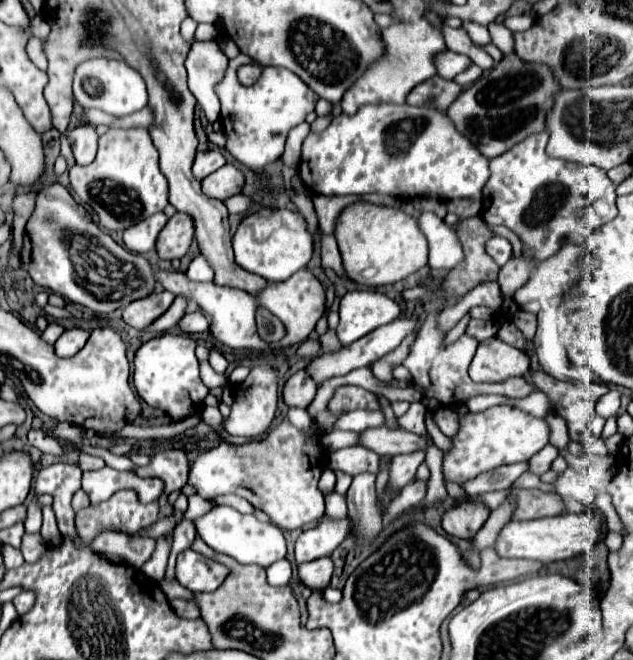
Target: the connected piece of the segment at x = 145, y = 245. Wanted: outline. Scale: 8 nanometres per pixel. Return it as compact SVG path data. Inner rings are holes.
M155 213L153 217L147 217L147 221L141 221L137 225L131 225L129 229L123 229L123 233L121 233L123 243L133 253L153 251L157 235L165 223L167 223L165 213Z

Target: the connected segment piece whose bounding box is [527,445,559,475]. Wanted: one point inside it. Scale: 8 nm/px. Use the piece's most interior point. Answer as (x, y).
(538, 464)

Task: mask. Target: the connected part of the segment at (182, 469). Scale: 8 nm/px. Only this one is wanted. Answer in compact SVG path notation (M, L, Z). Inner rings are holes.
M159 449L151 455L151 463L147 467L137 469L139 477L159 477L165 483L163 493L169 495L173 491L181 491L187 483L189 467L187 455L179 449Z

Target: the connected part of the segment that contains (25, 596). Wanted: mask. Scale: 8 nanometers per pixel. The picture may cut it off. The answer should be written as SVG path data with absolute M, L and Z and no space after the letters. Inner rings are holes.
M31 591L19 593L19 595L13 599L13 605L15 605L15 609L17 609L17 615L23 615L25 611L29 611L29 607L33 607L33 601L35 601L35 593L31 593Z

